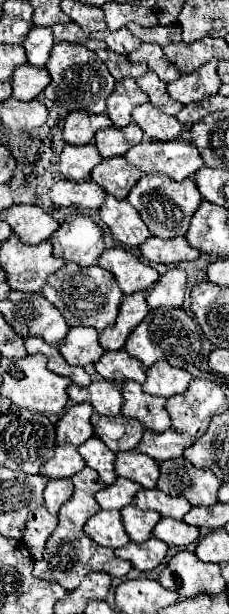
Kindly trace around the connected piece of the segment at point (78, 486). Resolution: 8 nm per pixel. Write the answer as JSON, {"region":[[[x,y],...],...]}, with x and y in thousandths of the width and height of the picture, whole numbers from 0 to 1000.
{"region":[[[393,761],[358,764],[349,770],[332,770],[314,777],[323,783],[323,806],[297,816],[297,822],[279,822],[253,836],[262,852],[253,858],[227,865],[227,871],[201,881],[201,894],[192,894],[192,910],[148,917],[148,940],[166,943],[201,943],[201,946],[245,946],[262,950],[288,963],[314,963],[349,953],[349,946],[402,933],[402,930],[463,930],[489,940],[533,940],[568,930],[568,914],[550,910],[515,910],[498,904],[498,897],[480,891],[445,891],[428,884],[410,884],[376,868],[367,868],[367,855],[376,849],[437,832],[437,822],[419,819],[410,806],[454,793],[454,783],[428,777],[428,770]]]}

